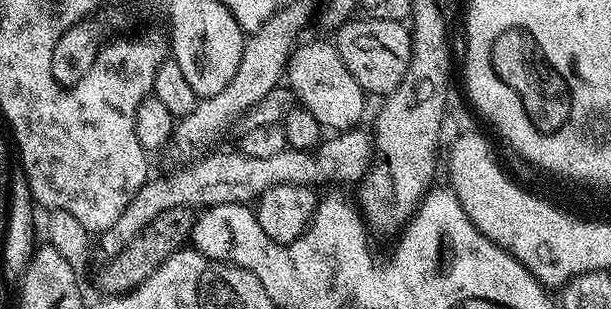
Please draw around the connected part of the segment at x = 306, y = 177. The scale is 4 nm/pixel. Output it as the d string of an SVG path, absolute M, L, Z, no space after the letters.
M350 130L330 135L330 140L322 139L316 148L308 152L287 146L279 154L271 154L271 158L251 158L243 155L240 150L213 150L196 159L199 161L182 172L173 172L170 176L154 175L146 180L139 194L135 194L135 198L127 202L127 210L119 214L115 226L99 233L95 240L96 251L98 248L105 258L120 254L157 215L173 207L204 210L220 204L249 206L260 200L264 192L271 190L271 186L318 186L317 184L327 184L333 179L360 181L371 167L371 136L368 131L361 131Z

